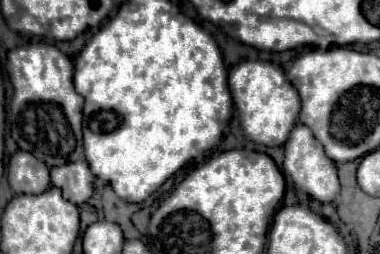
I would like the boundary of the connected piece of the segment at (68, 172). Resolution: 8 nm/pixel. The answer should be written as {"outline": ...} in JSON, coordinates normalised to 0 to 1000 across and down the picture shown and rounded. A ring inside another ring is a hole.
{"outline":[[[224,634],[176,642],[171,657],[139,657],[134,720],[155,736],[171,783],[182,783],[197,807],[224,799],[245,768],[245,689]]]}

